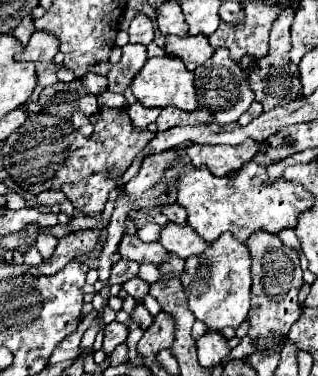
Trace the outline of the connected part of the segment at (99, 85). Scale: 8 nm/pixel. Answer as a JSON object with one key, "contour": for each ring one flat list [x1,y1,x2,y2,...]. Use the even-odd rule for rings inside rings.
{"contour":[[87,74,83,78,83,84,91,94,103,94,107,90,107,78,99,74]]}

